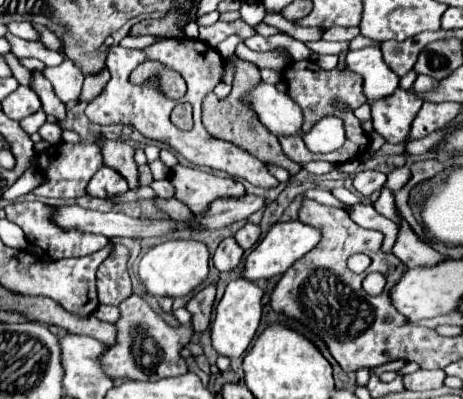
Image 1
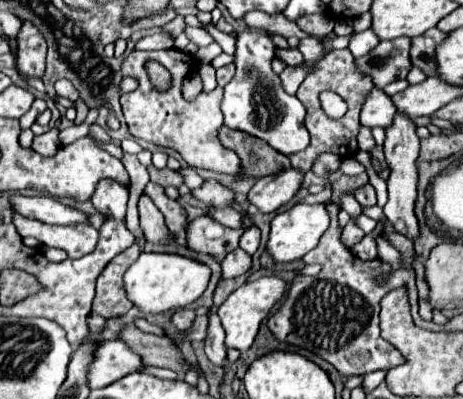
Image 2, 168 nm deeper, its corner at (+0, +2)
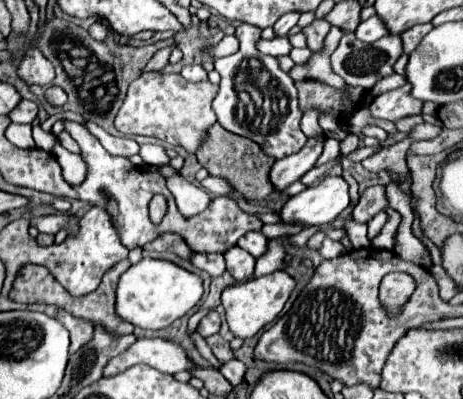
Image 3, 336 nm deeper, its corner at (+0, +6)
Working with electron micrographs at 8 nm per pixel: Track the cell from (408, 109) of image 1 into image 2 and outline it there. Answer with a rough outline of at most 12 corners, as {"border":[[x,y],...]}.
{"border":[[409,116],[385,128],[391,168],[383,206],[395,232],[419,238],[419,136]]}

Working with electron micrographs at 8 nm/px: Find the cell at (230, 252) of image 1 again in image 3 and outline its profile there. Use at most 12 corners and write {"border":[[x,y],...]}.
{"border":[[233,246],[225,252],[227,272],[243,282],[253,276],[255,258]]}

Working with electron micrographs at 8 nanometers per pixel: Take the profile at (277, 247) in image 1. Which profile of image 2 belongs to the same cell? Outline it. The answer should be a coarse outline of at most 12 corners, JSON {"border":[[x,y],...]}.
{"border":[[295,204],[271,220],[265,252],[299,260],[329,228],[325,204]]}

